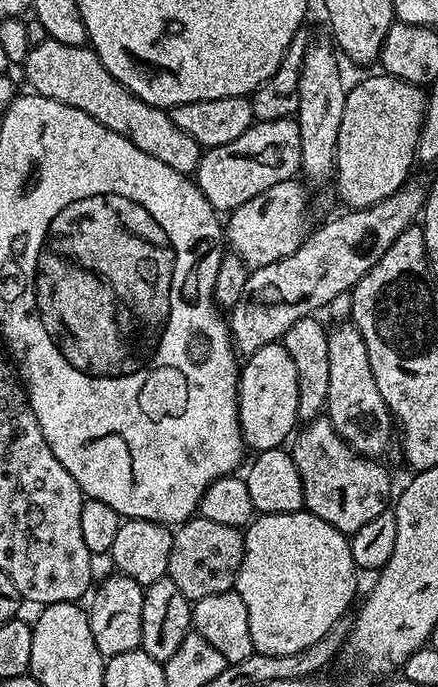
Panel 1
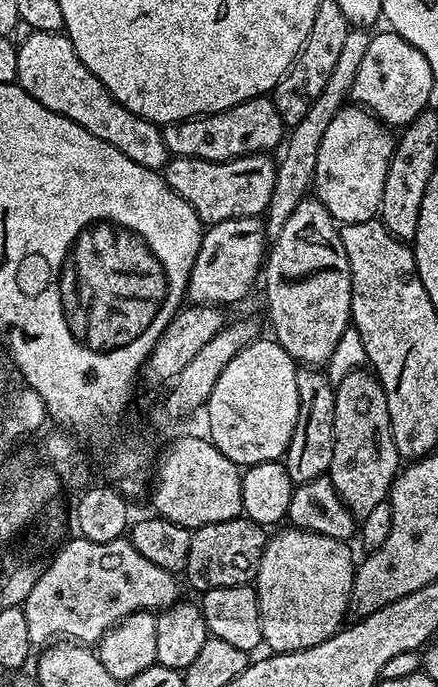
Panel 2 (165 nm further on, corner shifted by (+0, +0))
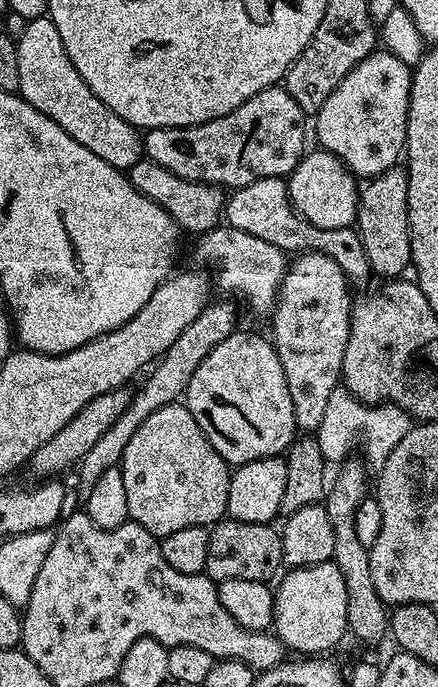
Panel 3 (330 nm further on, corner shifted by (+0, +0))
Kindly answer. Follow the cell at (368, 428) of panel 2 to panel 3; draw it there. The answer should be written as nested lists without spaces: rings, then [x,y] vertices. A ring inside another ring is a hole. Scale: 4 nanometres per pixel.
[[[349,458],[339,465],[336,481],[331,481],[323,501],[326,514],[330,514],[330,526],[334,526],[334,554],[332,560],[342,570],[342,582],[346,582],[346,614],[348,632],[356,635],[364,644],[376,644],[390,632],[390,612],[374,590],[374,577],[370,575],[370,554],[358,538],[354,514],[370,492],[369,469],[359,459]]]

